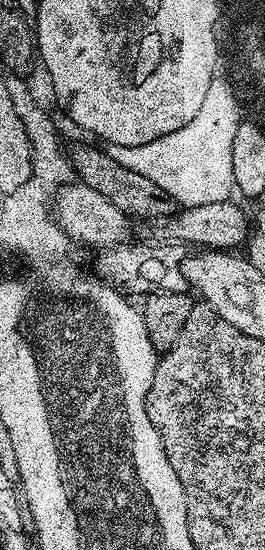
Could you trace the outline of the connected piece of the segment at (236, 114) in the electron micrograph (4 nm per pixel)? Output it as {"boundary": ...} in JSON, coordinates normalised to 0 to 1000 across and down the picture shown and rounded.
{"boundary":[[[808,138],[796,160],[781,160],[781,176],[721,225],[691,225],[675,240],[600,247],[600,255],[570,255],[570,262],[411,265],[408,276],[419,291],[449,291],[464,305],[494,305],[547,316],[555,327],[585,327],[672,376],[808,371],[883,351],[872,262],[887,255],[887,233],[902,233],[913,220],[917,195],[891,178],[875,147],[849,138]]]}

